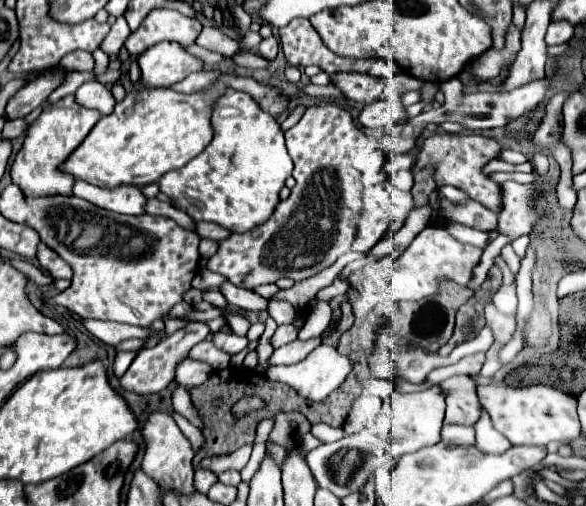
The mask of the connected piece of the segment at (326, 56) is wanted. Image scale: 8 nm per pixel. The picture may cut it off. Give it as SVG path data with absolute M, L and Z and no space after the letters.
M298 18L291 20L286 26L279 29L279 38L282 42L282 50L286 54L286 60L292 66L318 66L322 68L322 72L326 74L338 74L338 72L360 72L360 74L370 74L376 78L392 78L398 68L394 62L386 62L382 58L368 58L368 60L352 60L352 58L342 58L338 54L332 54L332 50L328 50L328 46L322 42L320 34L314 30L314 26L310 24L310 20L306 18Z

